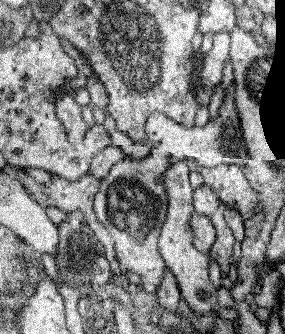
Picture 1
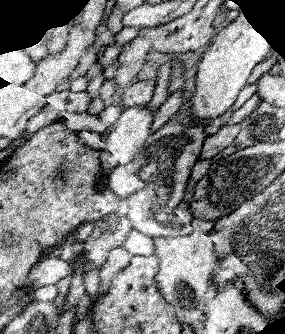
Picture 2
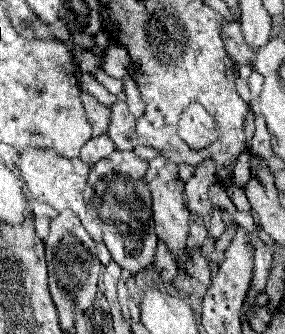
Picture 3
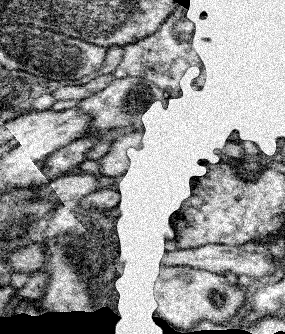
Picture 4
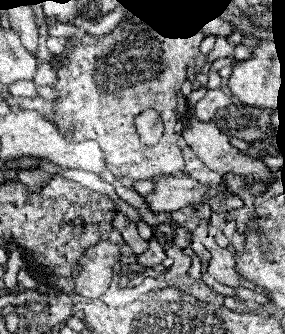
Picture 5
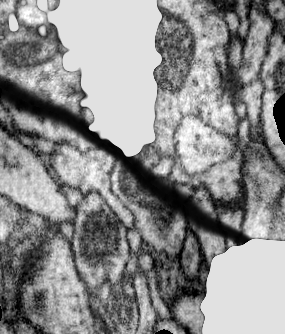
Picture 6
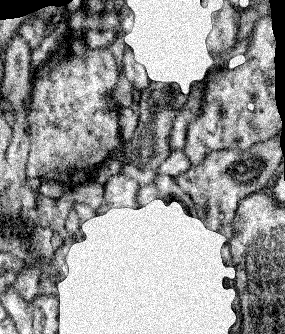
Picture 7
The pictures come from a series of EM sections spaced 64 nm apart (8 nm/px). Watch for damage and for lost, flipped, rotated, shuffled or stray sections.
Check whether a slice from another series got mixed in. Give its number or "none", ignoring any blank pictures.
5

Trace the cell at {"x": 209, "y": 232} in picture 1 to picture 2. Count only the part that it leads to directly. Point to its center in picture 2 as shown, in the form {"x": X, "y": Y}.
{"x": 141, "y": 92}

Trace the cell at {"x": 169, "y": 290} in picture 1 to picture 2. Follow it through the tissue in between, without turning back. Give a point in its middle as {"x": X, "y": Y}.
{"x": 173, "y": 104}

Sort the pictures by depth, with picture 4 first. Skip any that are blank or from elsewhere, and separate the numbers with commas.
4, 7, 2, 3, 6, 1

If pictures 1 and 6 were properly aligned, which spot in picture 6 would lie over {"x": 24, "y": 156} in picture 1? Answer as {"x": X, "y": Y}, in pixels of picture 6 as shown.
{"x": 44, "y": 130}

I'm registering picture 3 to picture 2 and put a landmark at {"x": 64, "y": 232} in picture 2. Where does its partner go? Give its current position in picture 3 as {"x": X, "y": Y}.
{"x": 145, "y": 89}

